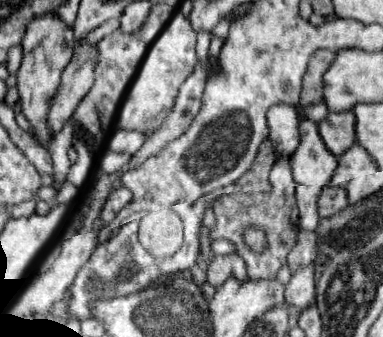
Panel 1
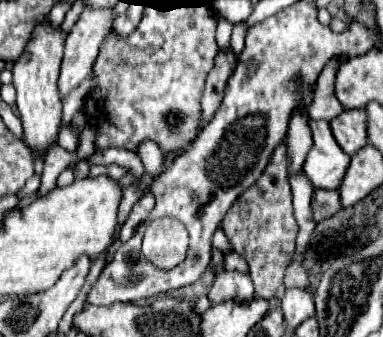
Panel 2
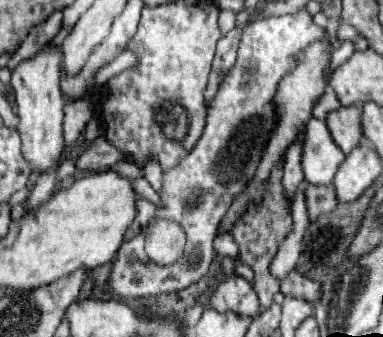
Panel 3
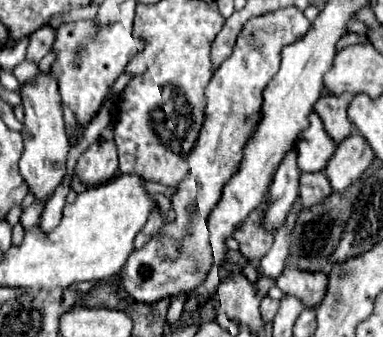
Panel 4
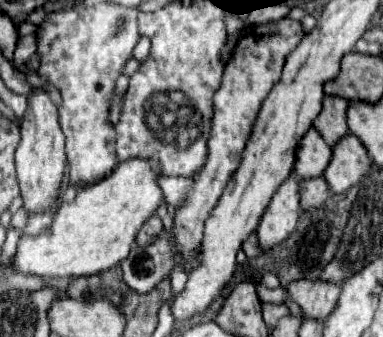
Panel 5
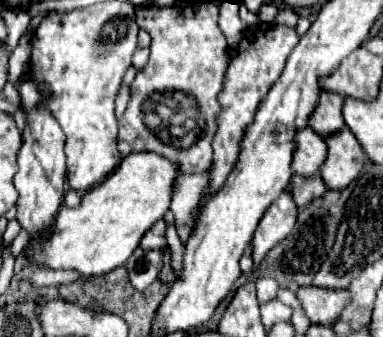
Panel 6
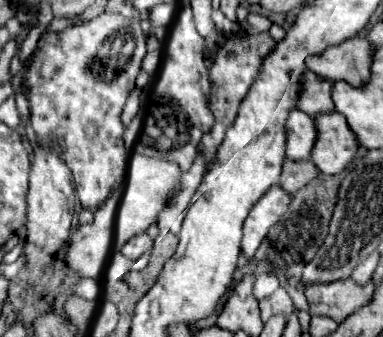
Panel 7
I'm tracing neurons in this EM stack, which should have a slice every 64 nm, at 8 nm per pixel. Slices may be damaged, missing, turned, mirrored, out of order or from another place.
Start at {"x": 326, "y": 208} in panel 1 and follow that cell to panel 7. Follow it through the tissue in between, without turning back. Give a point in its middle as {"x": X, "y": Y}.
{"x": 296, "y": 174}

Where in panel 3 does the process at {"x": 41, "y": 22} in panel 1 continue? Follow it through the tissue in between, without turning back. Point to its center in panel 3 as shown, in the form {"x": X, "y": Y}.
{"x": 37, "y": 82}

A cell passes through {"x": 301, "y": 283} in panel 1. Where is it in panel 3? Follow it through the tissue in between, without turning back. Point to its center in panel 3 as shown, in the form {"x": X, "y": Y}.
{"x": 296, "y": 311}

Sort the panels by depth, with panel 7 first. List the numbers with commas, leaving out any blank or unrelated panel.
7, 6, 5, 4, 3, 2, 1

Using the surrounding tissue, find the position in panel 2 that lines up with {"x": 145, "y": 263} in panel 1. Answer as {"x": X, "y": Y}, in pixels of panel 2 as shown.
{"x": 147, "y": 272}

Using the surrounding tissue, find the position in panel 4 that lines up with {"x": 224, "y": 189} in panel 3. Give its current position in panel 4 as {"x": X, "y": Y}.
{"x": 221, "y": 182}

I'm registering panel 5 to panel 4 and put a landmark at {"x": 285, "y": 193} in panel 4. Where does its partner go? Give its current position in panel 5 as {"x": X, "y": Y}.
{"x": 288, "y": 200}

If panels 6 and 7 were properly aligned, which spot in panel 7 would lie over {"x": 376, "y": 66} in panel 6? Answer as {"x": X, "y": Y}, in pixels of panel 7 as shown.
{"x": 372, "y": 54}

